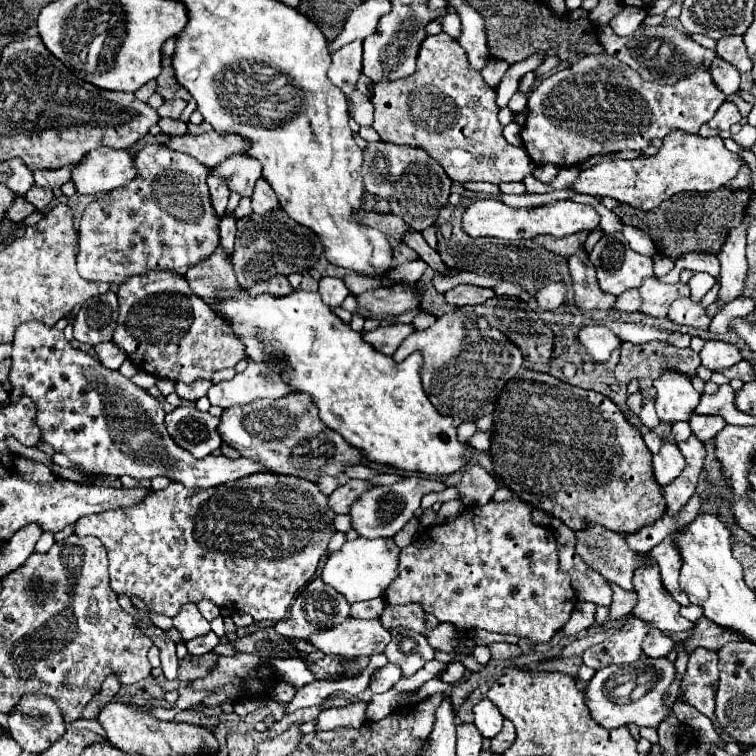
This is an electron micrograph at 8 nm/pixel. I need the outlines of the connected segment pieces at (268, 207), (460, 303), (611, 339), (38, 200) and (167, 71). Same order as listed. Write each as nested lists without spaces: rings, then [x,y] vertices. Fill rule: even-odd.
[[[263,177],[255,183],[255,191],[253,191],[251,199],[253,199],[253,211],[257,215],[265,215],[279,205],[275,191],[271,189],[271,185]]]
[[[457,285],[445,293],[445,301],[451,307],[471,307],[477,303],[485,303],[491,297],[495,297],[495,291],[479,285]]]
[[[583,327],[577,335],[579,345],[587,351],[589,359],[595,363],[607,363],[613,349],[621,343],[621,339],[611,333],[607,327]]]
[[[31,187],[31,191],[27,191],[27,201],[33,203],[39,211],[47,209],[47,205],[53,201],[53,191],[51,189],[39,189],[39,187]]]
[[[163,57],[163,71],[161,75],[157,77],[157,91],[159,95],[163,95],[163,99],[173,99],[173,97],[179,97],[179,99],[185,99],[189,101],[191,99],[191,93],[183,91],[179,87],[179,83],[175,83],[175,75],[173,75],[173,67],[165,65],[165,57]]]

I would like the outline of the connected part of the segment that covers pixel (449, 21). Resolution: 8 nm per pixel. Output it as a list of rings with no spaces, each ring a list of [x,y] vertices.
[[[445,13],[445,15],[441,15],[439,17],[441,19],[441,27],[443,27],[443,31],[451,37],[459,37],[459,33],[461,33],[461,19],[459,19],[459,15],[457,13]]]

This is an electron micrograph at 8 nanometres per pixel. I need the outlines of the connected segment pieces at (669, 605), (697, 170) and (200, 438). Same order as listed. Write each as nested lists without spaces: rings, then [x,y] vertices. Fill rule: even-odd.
[[[647,555],[645,563],[635,569],[633,587],[637,593],[637,605],[633,615],[651,623],[655,629],[673,633],[693,627],[691,621],[679,615],[679,603],[667,593],[659,577],[659,565]]]
[[[671,131],[655,155],[635,159],[603,159],[595,167],[581,171],[571,189],[585,195],[613,197],[621,203],[649,211],[659,207],[661,201],[675,193],[715,191],[727,185],[739,173],[741,165],[745,165],[745,159],[727,151],[721,137],[701,137],[687,135],[687,131]]]
[[[197,407],[181,411],[181,443],[195,459],[203,459],[221,447],[221,435],[217,431],[219,417],[201,413]]]

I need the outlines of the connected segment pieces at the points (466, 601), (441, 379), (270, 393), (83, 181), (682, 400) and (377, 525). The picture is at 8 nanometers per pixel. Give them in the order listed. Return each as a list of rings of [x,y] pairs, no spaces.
[[[519,497],[509,503],[489,501],[487,505],[467,507],[451,523],[423,529],[413,543],[401,549],[399,575],[385,591],[385,601],[389,605],[419,603],[441,623],[449,621],[461,631],[487,629],[545,643],[563,629],[577,601],[569,573],[559,569],[559,549],[553,533],[553,529],[531,521],[531,507]]]
[[[453,309],[437,317],[435,325],[429,329],[411,333],[399,345],[393,359],[403,361],[413,351],[423,351],[425,365],[421,377],[429,401],[441,415],[451,417],[455,427],[489,415],[507,379],[515,377],[523,365],[519,347],[515,347],[515,343],[511,343],[499,329],[491,327],[487,319],[471,315],[467,309]]]
[[[249,361],[247,369],[243,373],[237,373],[231,381],[223,381],[223,383],[213,385],[207,393],[211,405],[219,405],[219,407],[227,409],[233,405],[251,403],[251,401],[261,399],[261,397],[271,397],[271,399],[283,397],[283,395],[293,391],[289,385],[281,383],[275,377],[263,379],[259,375],[263,369],[265,369],[263,365]]]
[[[99,147],[87,155],[87,161],[73,169],[77,193],[95,195],[131,183],[137,177],[135,159],[127,149]]]
[[[669,367],[653,385],[657,389],[655,409],[659,419],[667,423],[689,421],[701,397],[691,385],[691,375]]]
[[[405,477],[403,481],[395,483],[395,485],[379,485],[373,487],[371,491],[367,491],[365,495],[361,495],[363,499],[359,499],[353,507],[351,507],[351,523],[353,529],[367,539],[375,539],[375,537],[393,537],[397,531],[401,531],[415,515],[415,511],[421,505],[421,497],[425,493],[437,493],[437,491],[445,491],[447,485],[439,479],[429,479],[429,477]]]

